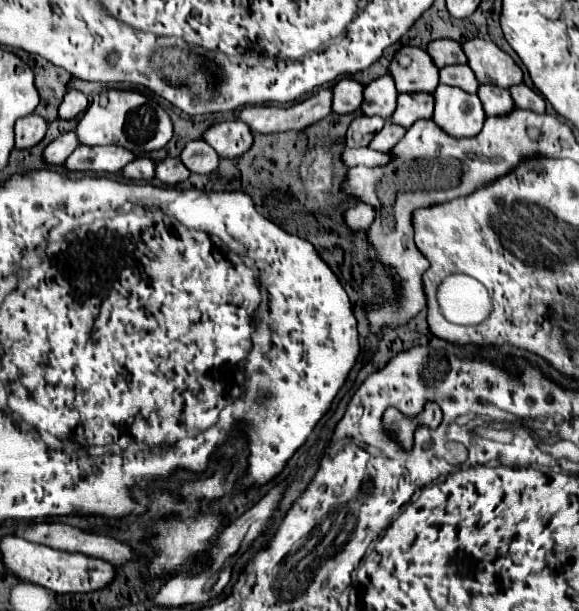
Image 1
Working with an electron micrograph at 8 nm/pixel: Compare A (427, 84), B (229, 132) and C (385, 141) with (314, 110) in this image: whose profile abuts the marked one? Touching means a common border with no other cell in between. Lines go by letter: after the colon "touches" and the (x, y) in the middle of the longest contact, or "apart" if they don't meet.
A: apart
B: touches (244, 123)
C: apart

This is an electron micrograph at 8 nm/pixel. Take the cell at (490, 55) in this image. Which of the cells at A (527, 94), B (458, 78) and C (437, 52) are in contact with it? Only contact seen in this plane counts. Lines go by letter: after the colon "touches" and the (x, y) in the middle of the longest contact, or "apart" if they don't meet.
A: touches (515, 84)
B: touches (473, 73)
C: touches (463, 53)

